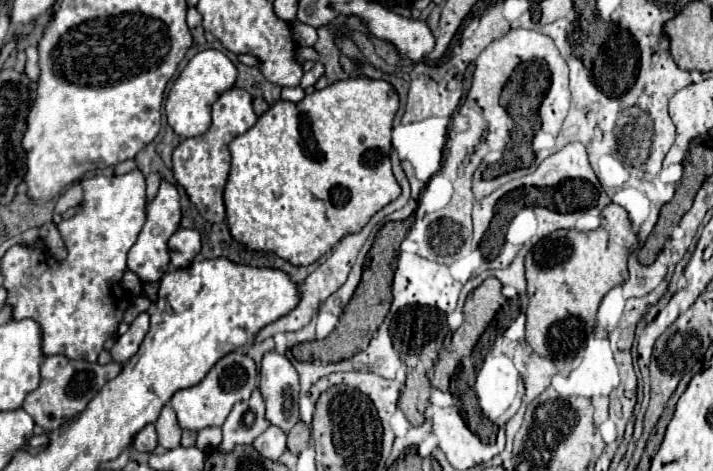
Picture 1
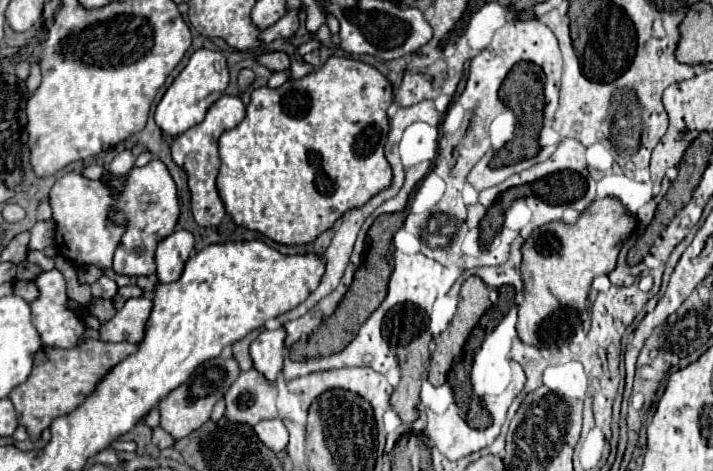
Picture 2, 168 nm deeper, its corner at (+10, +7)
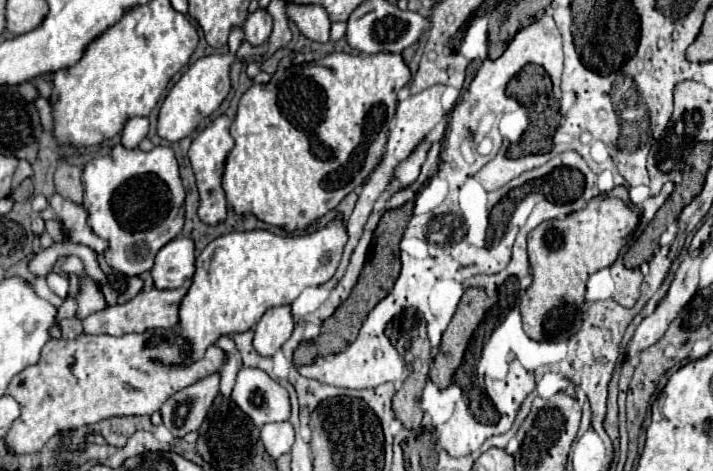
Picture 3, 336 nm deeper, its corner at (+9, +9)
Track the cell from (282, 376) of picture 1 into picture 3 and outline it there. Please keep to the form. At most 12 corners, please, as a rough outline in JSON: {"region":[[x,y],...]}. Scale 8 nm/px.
{"region":[[288,305],[268,309],[256,325],[256,353],[274,353],[292,335]]}

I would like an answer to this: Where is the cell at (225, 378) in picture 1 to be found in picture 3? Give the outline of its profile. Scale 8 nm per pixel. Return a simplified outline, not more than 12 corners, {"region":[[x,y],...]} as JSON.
{"region":[[214,373],[174,393],[160,409],[174,437],[198,431],[218,391]]}

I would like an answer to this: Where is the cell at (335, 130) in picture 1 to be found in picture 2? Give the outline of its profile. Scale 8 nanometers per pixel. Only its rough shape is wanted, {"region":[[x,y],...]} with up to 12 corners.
{"region":[[329,57],[219,139],[231,219],[283,245],[391,185],[391,81]]}

